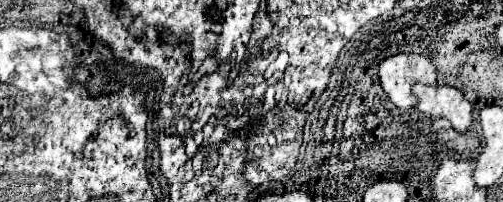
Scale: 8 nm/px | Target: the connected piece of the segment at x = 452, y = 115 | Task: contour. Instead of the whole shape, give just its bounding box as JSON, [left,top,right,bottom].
[412,83,473,131]

